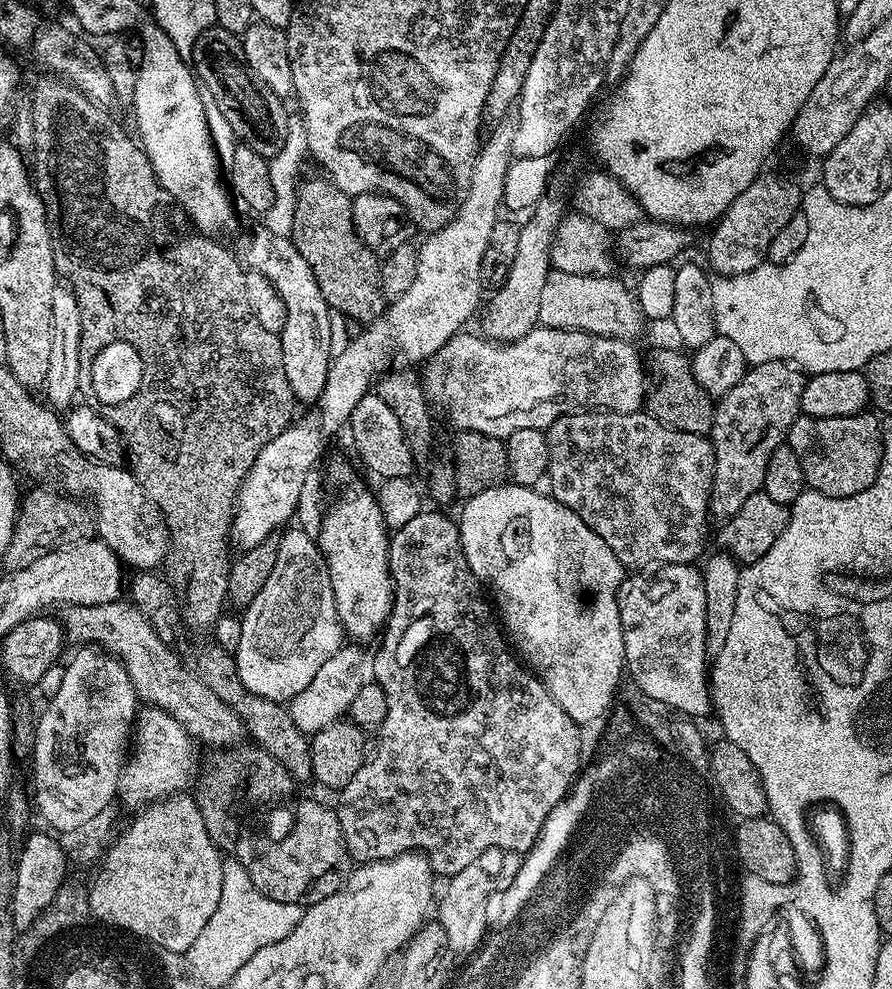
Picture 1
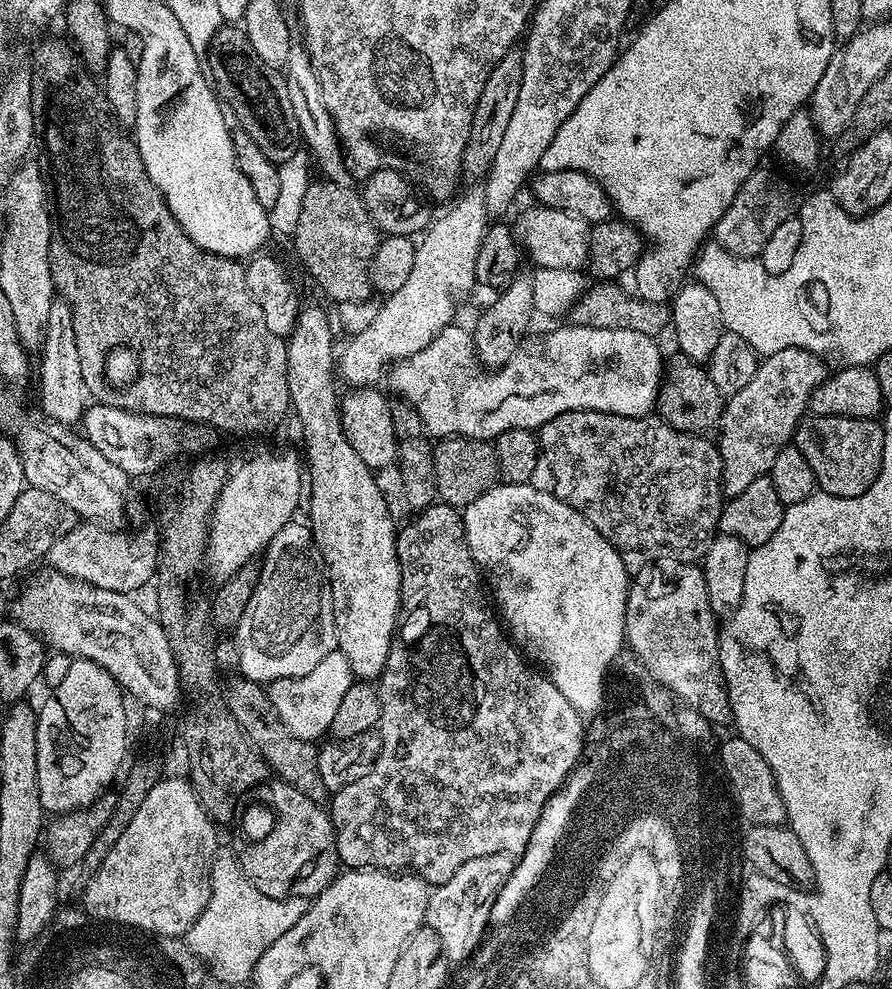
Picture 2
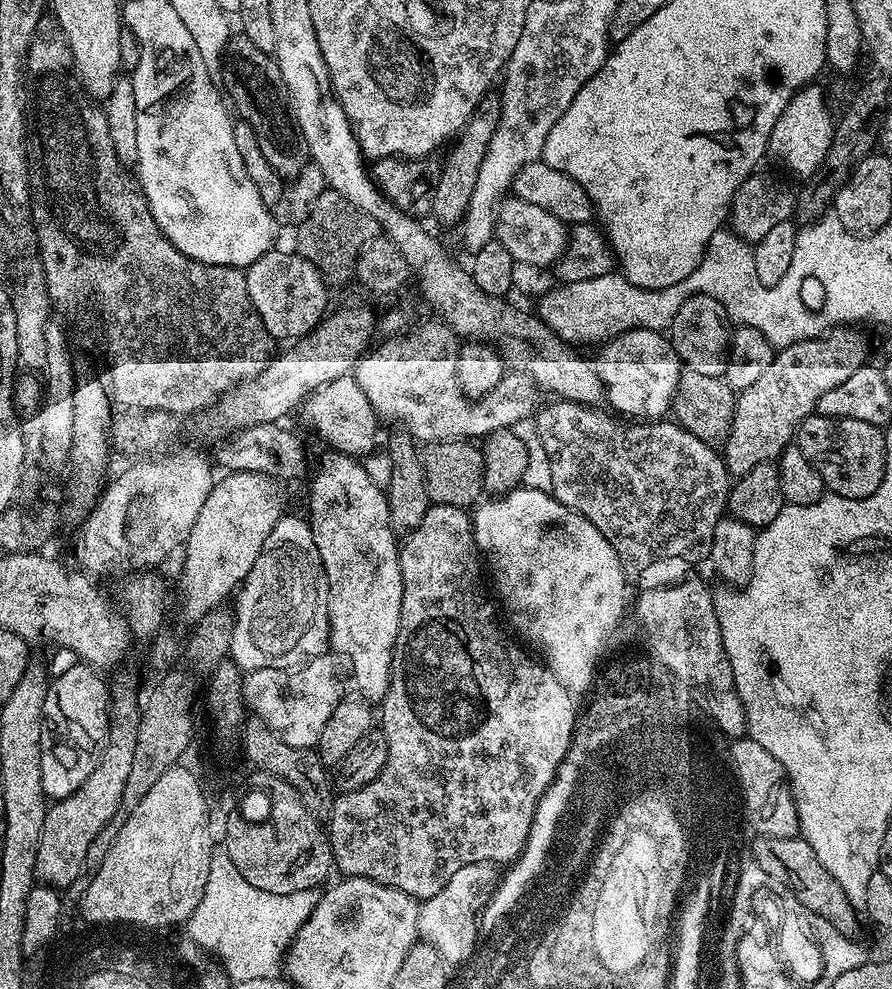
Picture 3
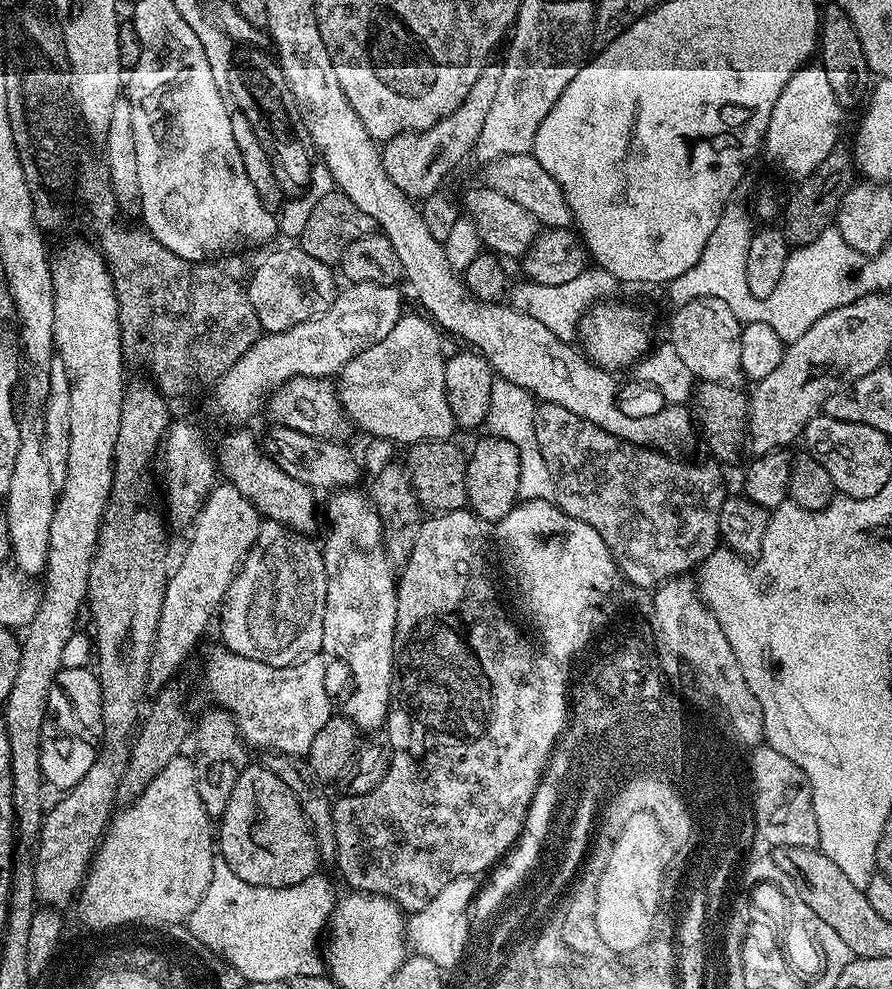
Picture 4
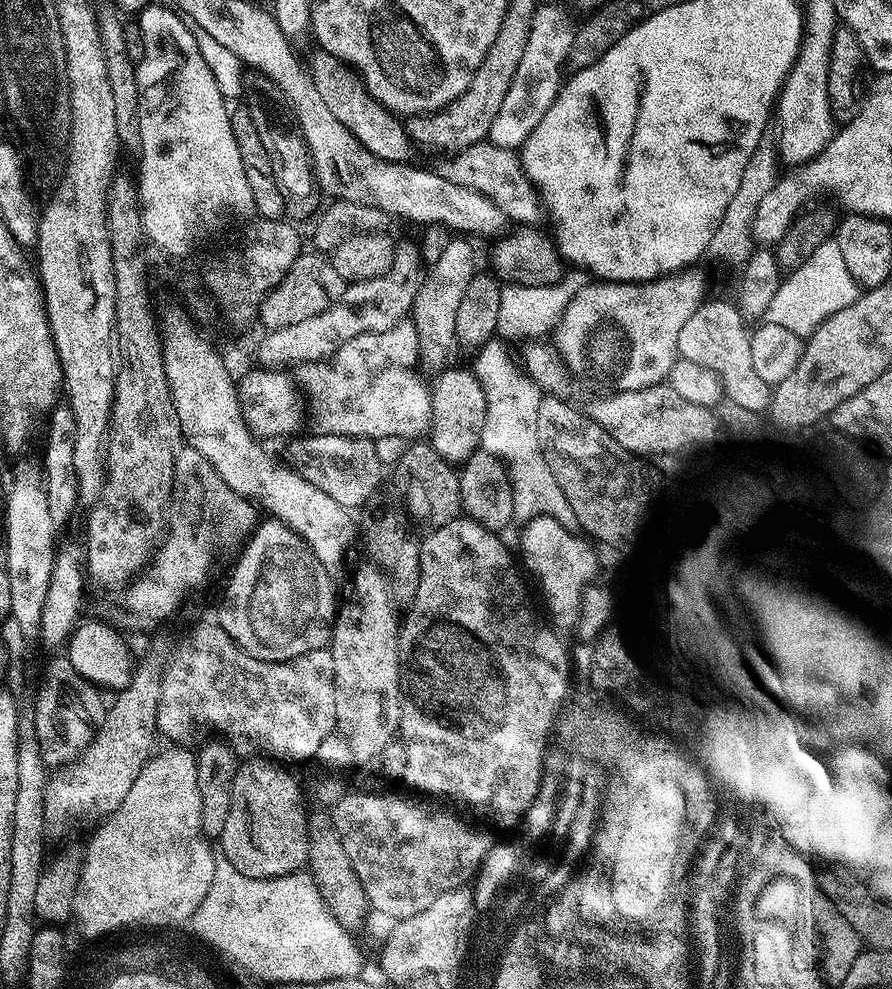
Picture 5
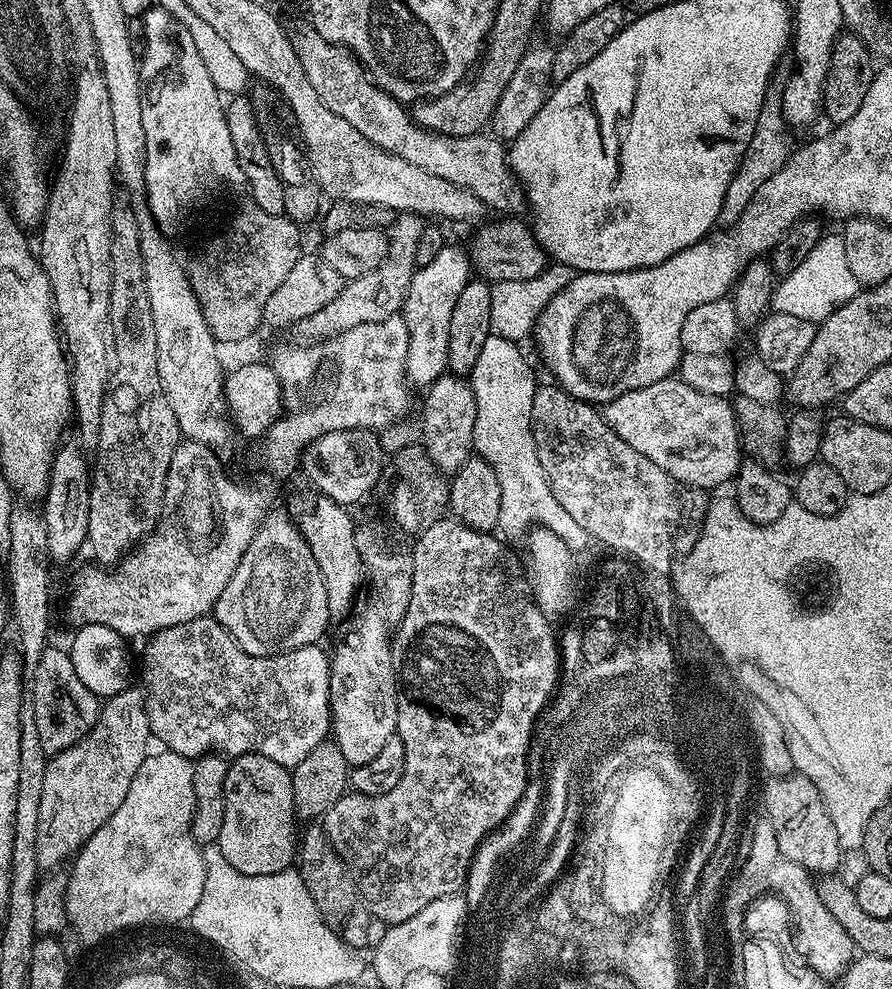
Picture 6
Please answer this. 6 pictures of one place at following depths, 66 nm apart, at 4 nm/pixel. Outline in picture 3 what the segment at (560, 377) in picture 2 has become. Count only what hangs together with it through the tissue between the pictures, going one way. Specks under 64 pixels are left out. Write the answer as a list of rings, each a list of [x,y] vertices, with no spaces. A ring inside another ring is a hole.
[[[435,323],[424,324],[421,328],[414,329],[412,333],[409,331],[399,338],[388,338],[381,348],[373,347],[356,361],[354,378],[358,386],[362,386],[362,394],[370,398],[370,406],[374,406],[381,421],[397,420],[400,423],[397,425],[403,426],[417,442],[439,442],[476,438],[472,436],[483,438],[503,428],[515,429],[519,420],[529,419],[537,411],[538,389],[531,378],[523,374],[505,375],[493,392],[479,399],[465,396],[458,382],[458,355],[460,353],[458,337],[447,324]],[[632,328],[615,340],[607,341],[597,352],[600,353],[594,359],[594,367],[604,383],[604,394],[607,403],[612,403],[613,413],[636,422],[659,421],[669,415],[682,365],[671,339],[665,333]],[[628,384],[636,389],[628,388]],[[632,399],[644,400],[644,404],[628,404],[628,400]]]

